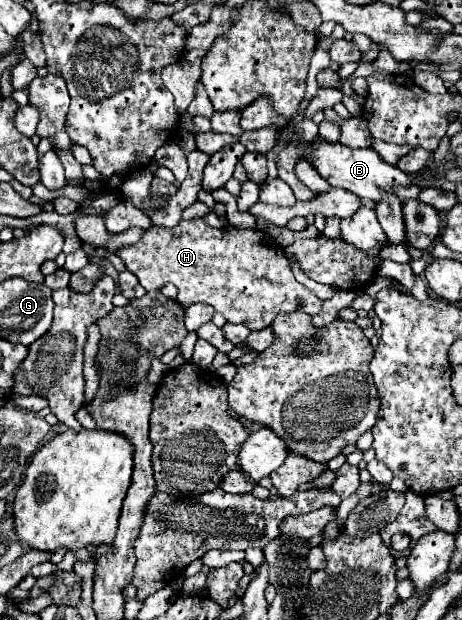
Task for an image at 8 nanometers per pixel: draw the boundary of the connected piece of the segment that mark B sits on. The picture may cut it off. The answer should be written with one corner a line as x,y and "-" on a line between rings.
319,143
319,147
313,147
313,145
309,147
307,159
311,159
311,163
315,163
315,169
319,171
319,175
325,181
329,181
331,187
347,189
347,191
351,191
363,199
371,199
375,203
381,199
383,193
395,195
395,189
411,187
411,177
405,171
401,171
399,167
383,163
373,149
351,149
341,143

